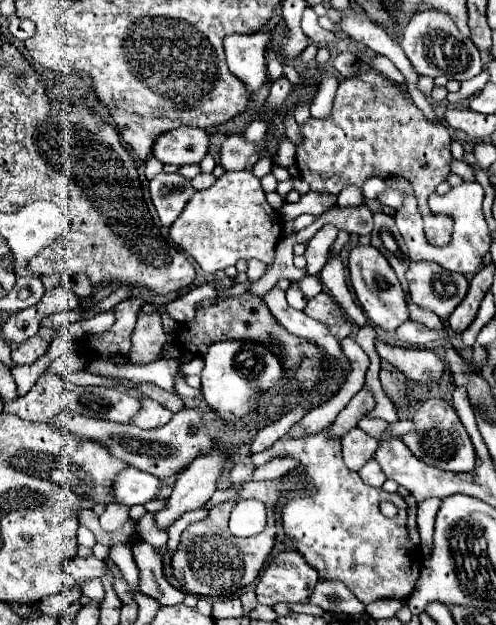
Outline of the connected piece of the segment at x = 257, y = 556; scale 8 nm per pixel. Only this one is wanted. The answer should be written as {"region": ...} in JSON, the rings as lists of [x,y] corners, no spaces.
{"region":[[[290,472],[284,478],[270,480],[270,482],[244,484],[242,498],[250,498],[252,494],[258,492],[258,498],[262,498],[264,504],[268,506],[268,526],[262,534],[256,534],[252,538],[234,538],[228,530],[228,516],[230,516],[232,506],[236,504],[234,500],[228,500],[228,502],[214,506],[206,520],[190,524],[182,532],[180,546],[176,548],[176,552],[172,556],[172,572],[174,572],[174,578],[180,582],[180,586],[184,586],[184,590],[190,594],[224,598],[224,596],[232,596],[238,590],[252,584],[256,580],[258,572],[262,570],[266,558],[270,556],[272,546],[274,546],[274,536],[276,536],[274,512],[276,512],[278,498],[282,492],[290,492],[290,490],[310,490],[310,488],[306,486],[306,480],[298,472]]]}

